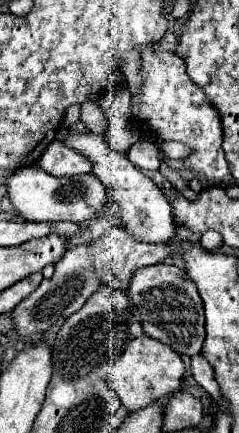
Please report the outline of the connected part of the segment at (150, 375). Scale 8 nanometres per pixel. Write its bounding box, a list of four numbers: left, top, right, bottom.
[109,335,185,411]

